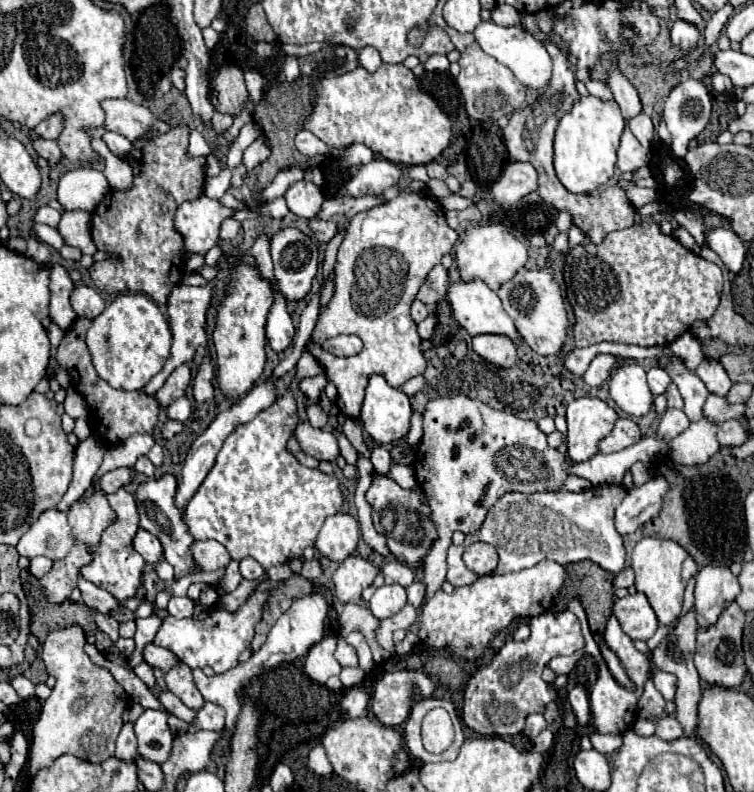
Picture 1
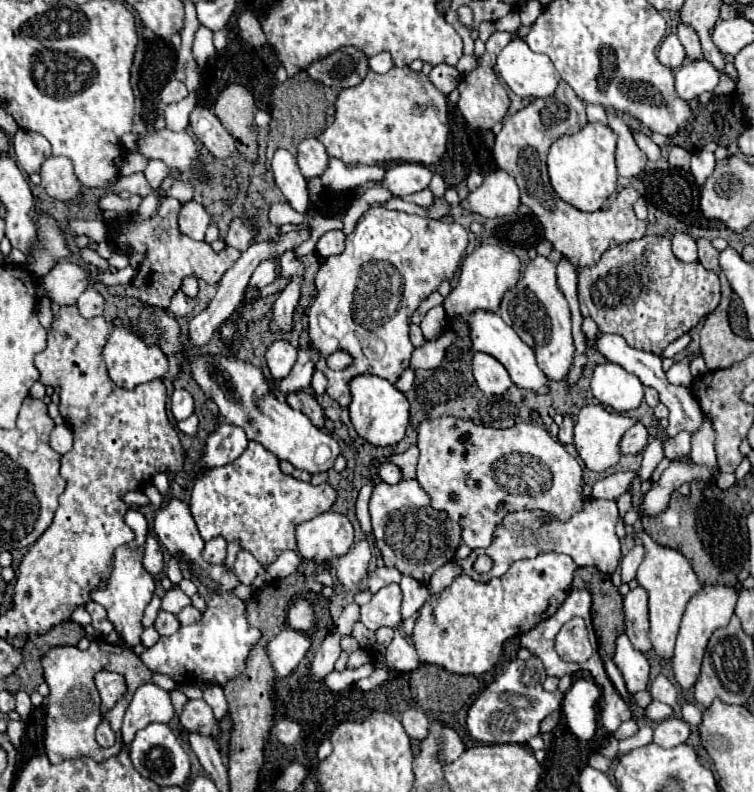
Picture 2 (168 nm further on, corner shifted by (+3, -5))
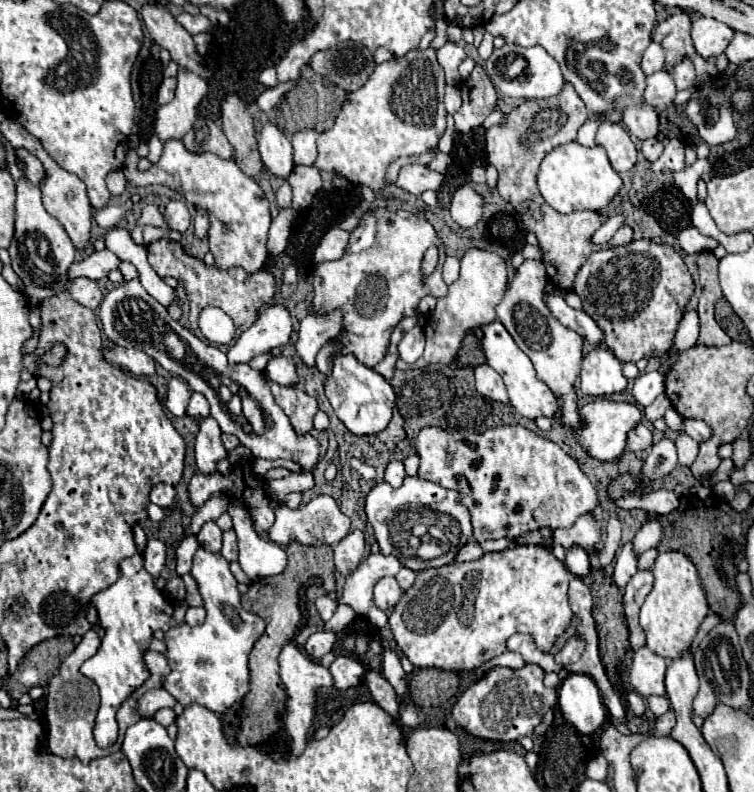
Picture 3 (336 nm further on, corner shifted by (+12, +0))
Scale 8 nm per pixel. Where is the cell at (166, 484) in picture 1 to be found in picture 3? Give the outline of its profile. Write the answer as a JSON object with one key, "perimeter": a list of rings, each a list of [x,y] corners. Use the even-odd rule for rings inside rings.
{"perimeter":[[[199,548],[193,556],[191,576],[197,580],[205,602],[207,618],[199,626],[177,624],[165,632],[165,652],[171,672],[163,678],[163,688],[169,690],[183,706],[203,704],[209,710],[223,714],[249,690],[247,656],[265,630],[265,622],[257,614],[241,608],[237,580],[229,570],[229,562],[221,554],[211,554]]]}

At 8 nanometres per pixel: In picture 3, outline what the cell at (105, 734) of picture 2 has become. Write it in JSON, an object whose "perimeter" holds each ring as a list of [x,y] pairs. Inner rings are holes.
{"perimeter":[[[139,524],[133,526],[133,534],[135,534],[137,552],[119,562],[119,580],[91,598],[91,604],[97,608],[99,622],[101,622],[101,628],[105,630],[105,636],[101,640],[97,654],[81,666],[81,672],[97,684],[101,694],[101,706],[97,710],[95,728],[93,728],[95,742],[101,748],[111,746],[117,740],[115,712],[119,704],[149,678],[149,672],[141,660],[141,654],[149,648],[153,630],[165,632],[177,624],[171,618],[173,604],[165,604],[165,596],[155,588],[153,576],[143,568],[143,556],[139,548],[145,550],[147,536]]]}

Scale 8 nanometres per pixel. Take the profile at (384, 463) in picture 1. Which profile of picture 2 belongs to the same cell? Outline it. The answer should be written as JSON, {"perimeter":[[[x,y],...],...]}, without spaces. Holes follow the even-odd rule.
{"perimeter":[[[384,463],[382,467],[380,467],[380,479],[382,481],[386,481],[386,483],[390,483],[390,485],[396,485],[396,483],[400,483],[402,481],[402,471],[394,465],[394,463]]]}

